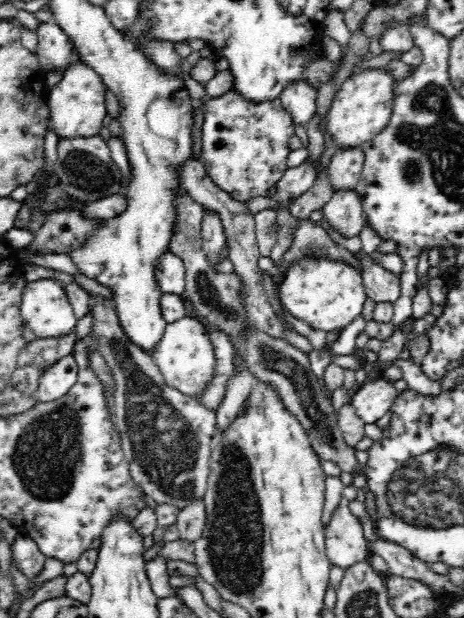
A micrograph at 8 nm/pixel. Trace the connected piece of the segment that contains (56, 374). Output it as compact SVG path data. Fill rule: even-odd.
M73 355L64 356L42 370L38 378L37 402L50 402L64 396L77 381L79 368Z

